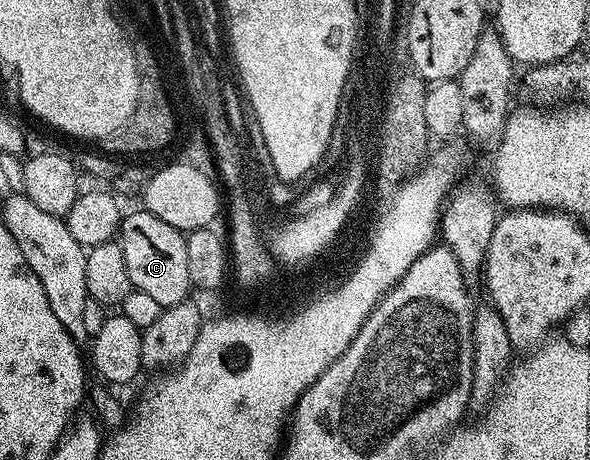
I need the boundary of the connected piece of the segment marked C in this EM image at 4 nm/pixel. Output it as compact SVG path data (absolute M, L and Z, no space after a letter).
M137 209L121 218L118 242L122 257L126 257L126 273L130 273L135 290L147 293L151 299L158 301L162 309L178 305L189 298L188 241L178 229L166 225L166 221L154 217L148 211Z

